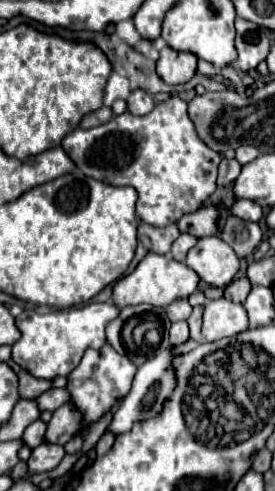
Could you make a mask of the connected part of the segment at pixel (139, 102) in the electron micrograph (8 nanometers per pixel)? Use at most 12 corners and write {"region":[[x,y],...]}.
{"region":[[136,89],[128,97],[132,115],[146,115],[154,109],[154,97]]}

